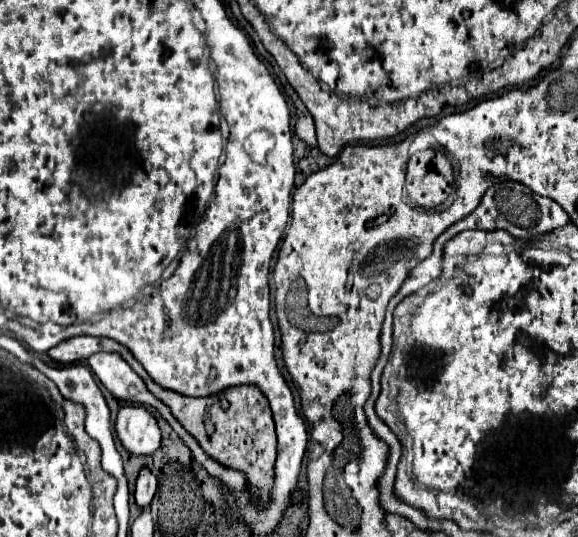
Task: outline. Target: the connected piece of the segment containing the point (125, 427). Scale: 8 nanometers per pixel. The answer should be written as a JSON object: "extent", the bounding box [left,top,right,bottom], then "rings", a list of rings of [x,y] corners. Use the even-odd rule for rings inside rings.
{"extent":[115,406,161,454],"rings":[[[123,406],[115,420],[115,432],[131,454],[153,454],[161,442],[157,420],[143,406]]]}

